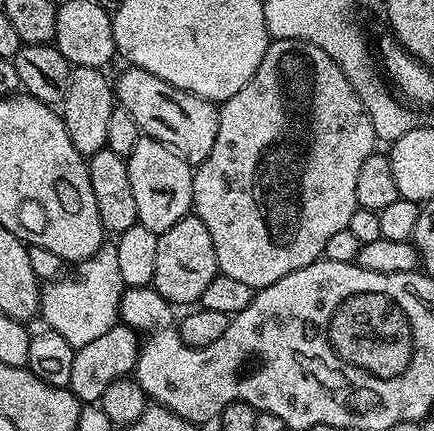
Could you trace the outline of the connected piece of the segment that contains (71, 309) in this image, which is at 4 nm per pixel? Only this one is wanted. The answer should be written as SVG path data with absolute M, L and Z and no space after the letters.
M104 246L97 250L97 254L93 254L88 260L82 261L74 269L75 277L72 280L55 280L52 284L44 283L42 285L41 291L39 293L39 316L42 322L48 329L56 331L57 334L61 334L63 336L67 336L68 334L72 334L71 332L87 332L83 334L94 334L96 332L104 332L105 330L109 330L114 326L114 324L119 320L119 300L123 296L125 291L125 285L123 279L121 278L121 270L117 267L117 254L115 253L114 247L111 246Z

